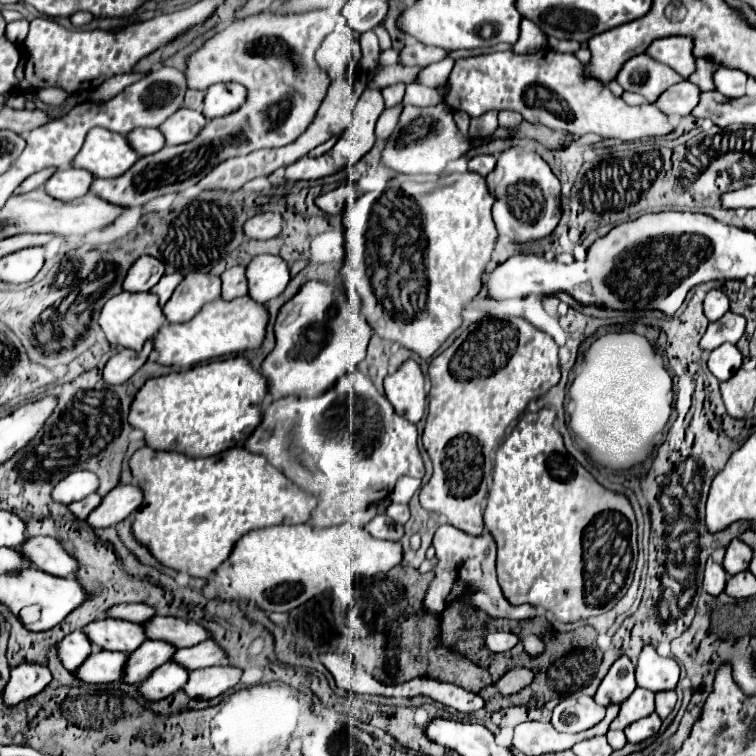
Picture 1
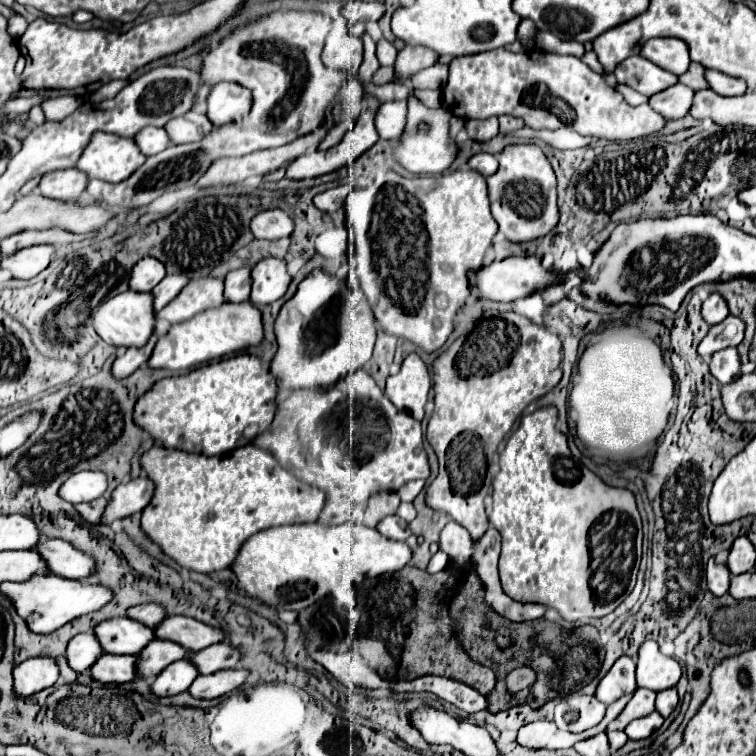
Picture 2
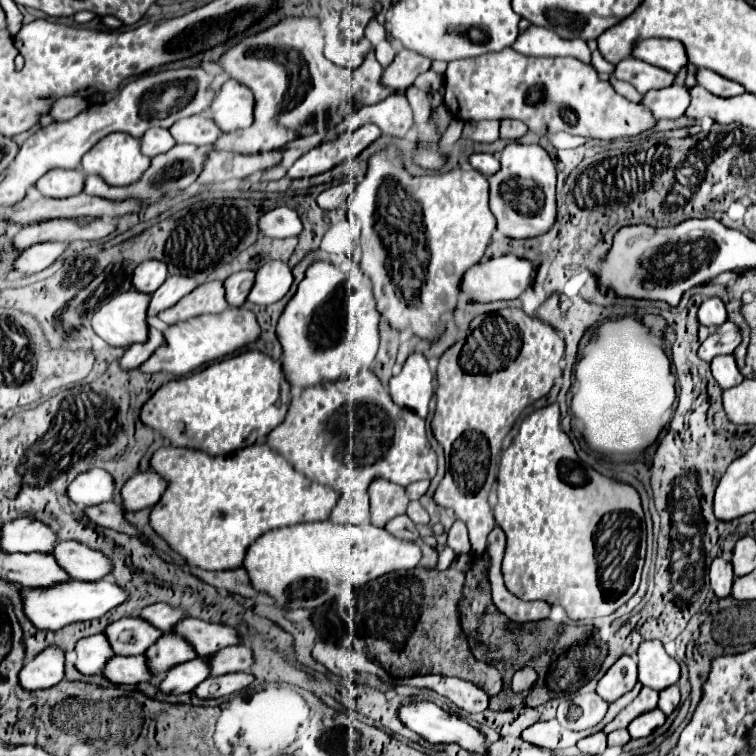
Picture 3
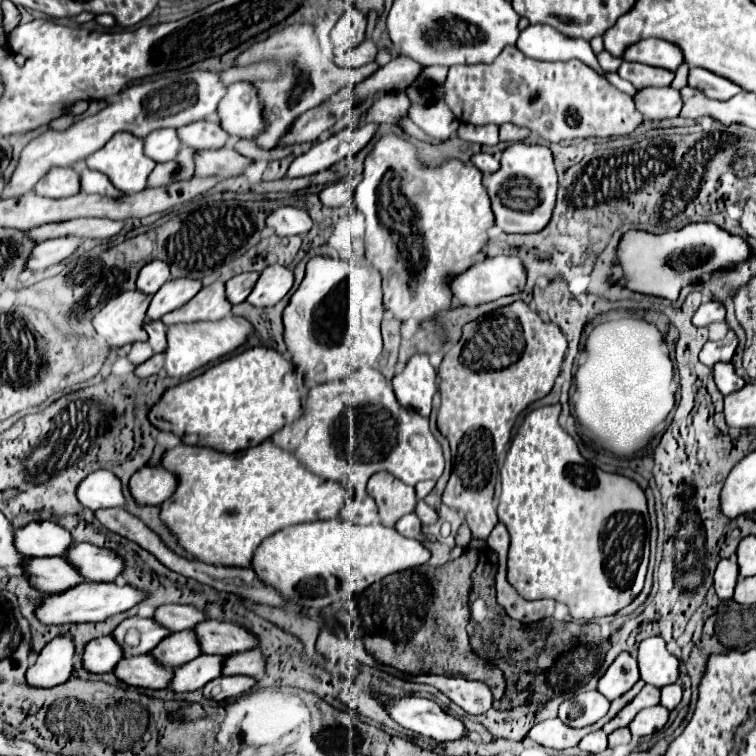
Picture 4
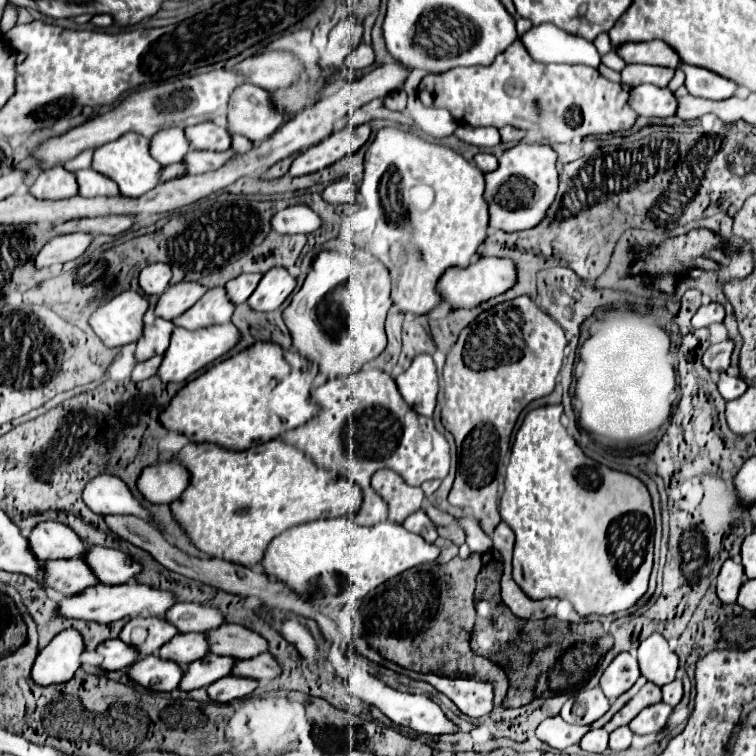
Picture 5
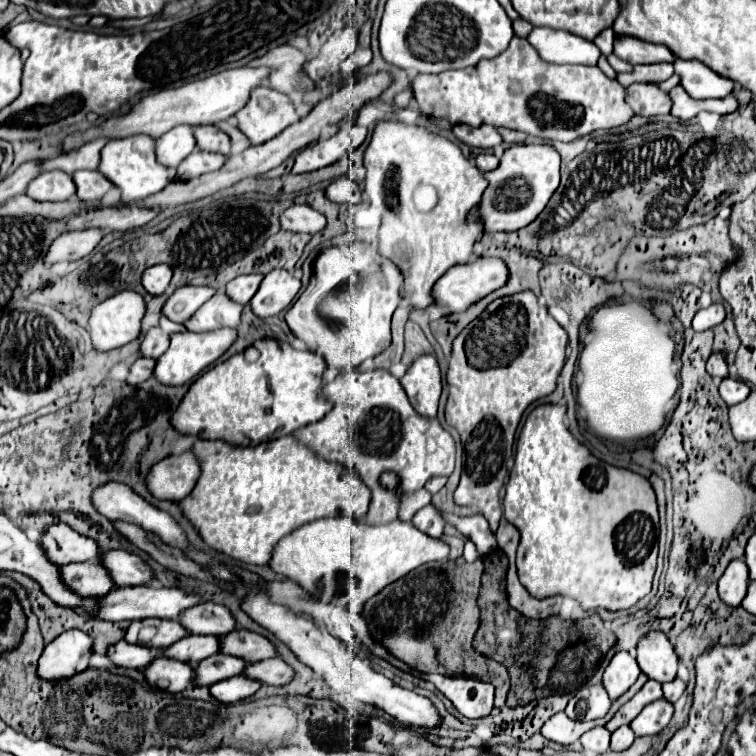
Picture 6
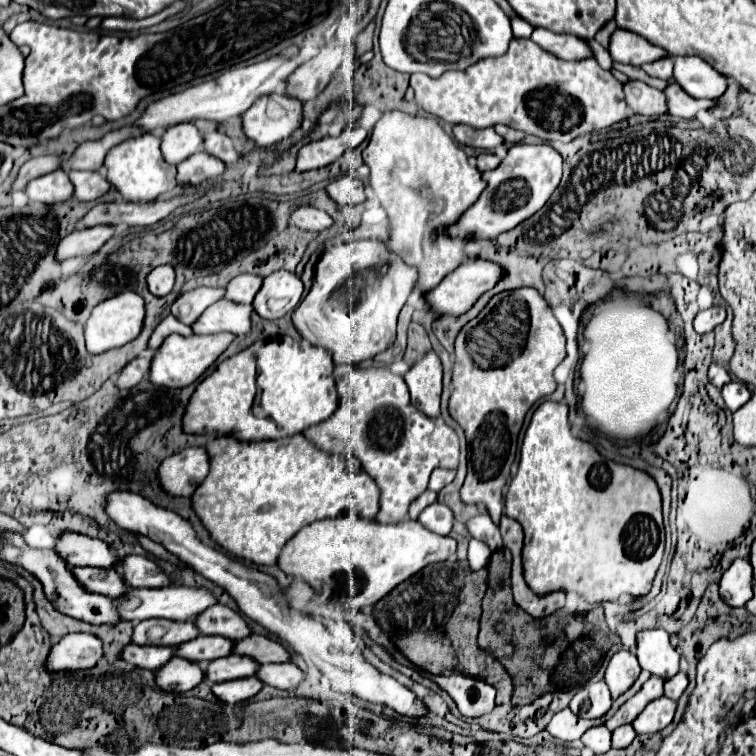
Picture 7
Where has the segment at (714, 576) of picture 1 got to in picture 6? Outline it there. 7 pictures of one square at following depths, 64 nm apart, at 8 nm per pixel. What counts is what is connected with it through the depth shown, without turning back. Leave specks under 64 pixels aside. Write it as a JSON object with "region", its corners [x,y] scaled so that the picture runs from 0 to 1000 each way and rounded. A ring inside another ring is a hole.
{"region":[[[968,741],[950,767],[952,794],[963,802],[979,802],[984,780],[989,778],[989,751],[981,741]]]}

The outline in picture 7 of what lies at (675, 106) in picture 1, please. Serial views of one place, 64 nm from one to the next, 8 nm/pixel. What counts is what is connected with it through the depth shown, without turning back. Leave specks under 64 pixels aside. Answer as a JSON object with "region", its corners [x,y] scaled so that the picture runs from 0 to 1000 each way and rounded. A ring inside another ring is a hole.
{"region":[[[833,106],[825,111],[828,138],[839,151],[849,153],[873,153],[884,148],[881,127],[876,119],[868,119],[847,106]]]}

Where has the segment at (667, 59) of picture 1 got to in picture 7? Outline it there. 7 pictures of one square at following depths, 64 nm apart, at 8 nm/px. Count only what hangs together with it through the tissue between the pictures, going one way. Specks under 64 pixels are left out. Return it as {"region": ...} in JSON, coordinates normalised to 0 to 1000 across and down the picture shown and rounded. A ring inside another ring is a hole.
{"region":[[[817,37],[810,45],[807,74],[810,74],[810,79],[823,82],[823,85],[849,87],[854,82],[868,82],[873,77],[881,77],[884,69],[878,63],[873,63],[873,61],[860,58],[849,48],[841,48],[839,42]]]}

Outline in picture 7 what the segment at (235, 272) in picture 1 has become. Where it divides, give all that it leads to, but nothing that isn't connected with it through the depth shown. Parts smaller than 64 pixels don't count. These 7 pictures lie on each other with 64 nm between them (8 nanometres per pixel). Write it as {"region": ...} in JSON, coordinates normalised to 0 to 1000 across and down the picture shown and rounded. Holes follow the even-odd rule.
{"region":[[[317,362],[299,378],[299,394],[315,402],[333,402],[339,386],[347,378],[347,368],[336,362]]]}

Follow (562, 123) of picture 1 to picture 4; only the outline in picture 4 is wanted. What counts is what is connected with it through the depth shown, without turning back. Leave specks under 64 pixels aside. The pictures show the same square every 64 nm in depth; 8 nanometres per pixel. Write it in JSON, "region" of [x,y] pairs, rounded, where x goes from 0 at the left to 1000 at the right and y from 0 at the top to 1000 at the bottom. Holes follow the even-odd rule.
{"region":[[[683,61],[667,63],[667,69],[651,85],[595,87],[593,103],[579,119],[579,127],[587,130],[587,135],[608,161],[622,161],[622,164],[677,161],[712,175],[720,185],[728,188],[741,188],[749,183],[780,183],[780,180],[788,183],[831,180],[852,161],[852,153],[841,146],[839,132],[831,124],[815,119],[802,103],[791,101],[780,87],[770,85],[767,79],[751,79],[751,82],[704,79],[693,74]]]}

